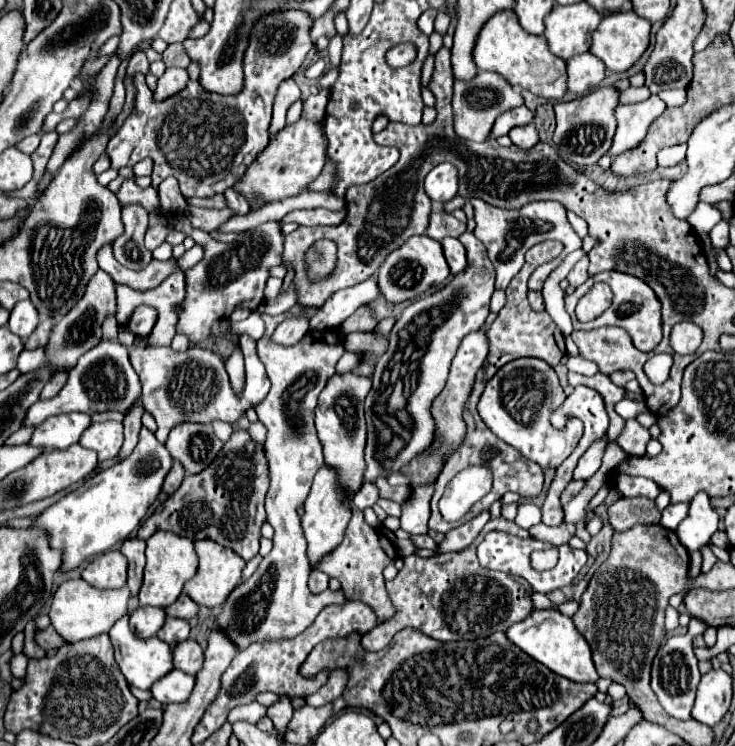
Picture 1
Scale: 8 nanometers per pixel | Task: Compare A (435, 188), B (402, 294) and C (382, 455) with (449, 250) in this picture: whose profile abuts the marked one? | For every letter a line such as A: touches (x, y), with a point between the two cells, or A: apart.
A: apart
B: touches (444, 257)
C: touches (465, 256)

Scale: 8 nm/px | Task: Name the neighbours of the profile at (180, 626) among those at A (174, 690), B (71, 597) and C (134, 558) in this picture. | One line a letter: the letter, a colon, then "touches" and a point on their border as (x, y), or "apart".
A: apart
B: apart
C: apart

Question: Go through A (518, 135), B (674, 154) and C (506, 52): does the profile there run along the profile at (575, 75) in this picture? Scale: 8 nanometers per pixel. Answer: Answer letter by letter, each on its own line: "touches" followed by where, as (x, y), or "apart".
A: apart
B: apart
C: touches (566, 77)

